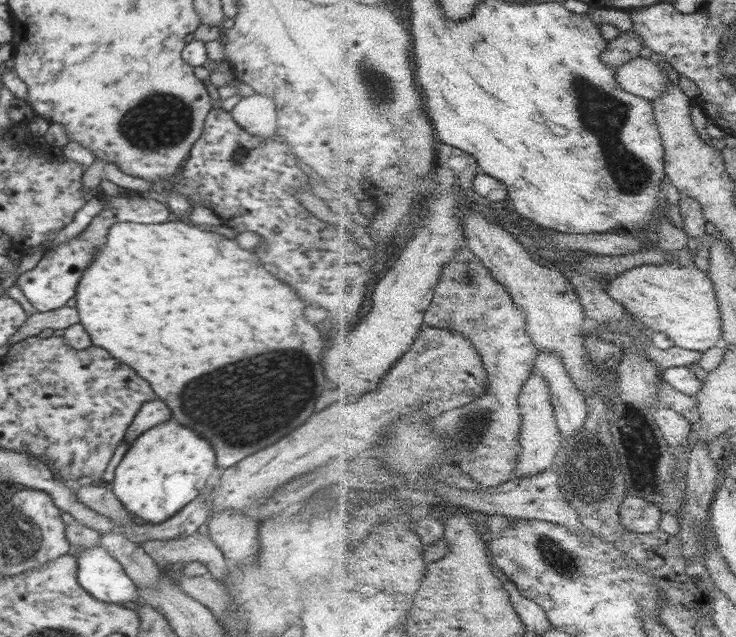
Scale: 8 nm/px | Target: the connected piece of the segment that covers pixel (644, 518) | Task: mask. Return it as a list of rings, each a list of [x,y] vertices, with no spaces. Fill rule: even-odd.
[[[627,495],[621,516],[623,525],[632,532],[653,533],[660,528],[663,510],[657,502],[641,496]]]

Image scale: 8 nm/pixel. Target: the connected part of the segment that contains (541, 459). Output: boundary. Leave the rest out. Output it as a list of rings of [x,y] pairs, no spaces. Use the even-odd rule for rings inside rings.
[[[533,373],[531,378],[528,379],[523,394],[520,395],[520,404],[521,411],[525,416],[523,431],[521,432],[524,452],[513,479],[538,476],[550,470],[554,466],[559,450],[565,442],[565,436],[559,427],[556,407],[550,391],[550,381],[546,380],[542,373]]]

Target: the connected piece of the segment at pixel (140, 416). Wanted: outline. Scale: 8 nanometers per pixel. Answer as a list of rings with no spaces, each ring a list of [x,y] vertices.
[[[156,400],[144,402],[135,414],[133,421],[128,425],[123,440],[130,445],[143,432],[170,420],[170,418],[172,418],[170,408],[166,404],[156,402]]]

